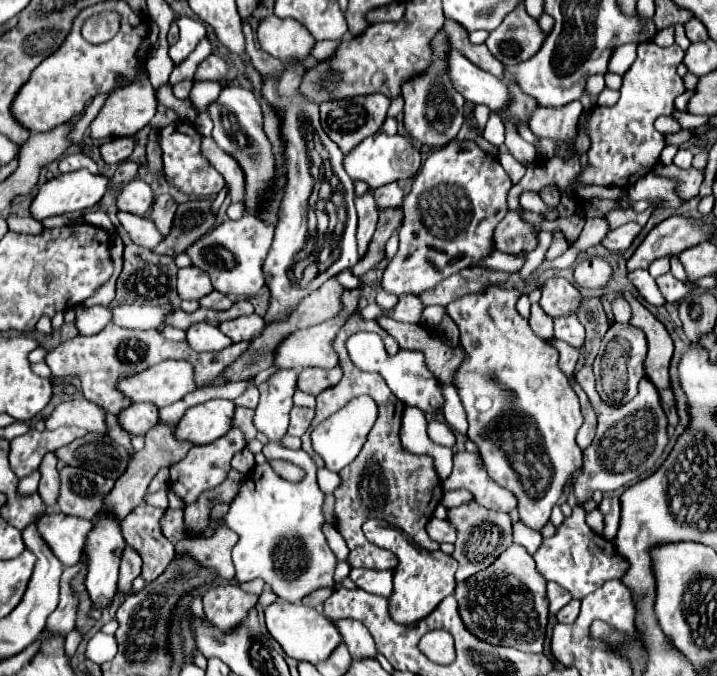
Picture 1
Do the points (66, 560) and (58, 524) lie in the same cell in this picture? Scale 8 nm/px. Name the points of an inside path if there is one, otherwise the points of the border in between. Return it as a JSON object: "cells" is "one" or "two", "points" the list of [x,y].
{"cells":"one","points":[[59,542]]}

